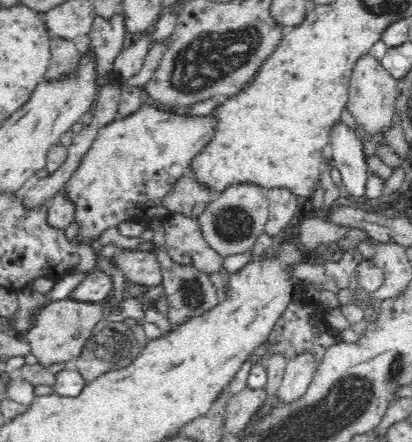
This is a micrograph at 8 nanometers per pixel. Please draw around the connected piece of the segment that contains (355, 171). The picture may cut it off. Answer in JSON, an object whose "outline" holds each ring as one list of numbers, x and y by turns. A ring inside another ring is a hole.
{"outline":[[342,121,330,132,327,151,332,156,334,166,340,171,346,190,352,199,364,200,369,170,361,141,362,134]]}

